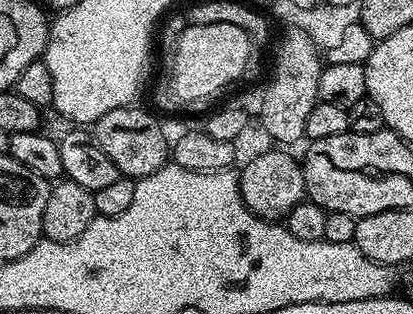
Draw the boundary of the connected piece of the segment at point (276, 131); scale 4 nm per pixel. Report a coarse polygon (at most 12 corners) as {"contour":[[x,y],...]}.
{"contour":[[295,27],[279,39],[262,93],[267,135],[305,138],[324,68]]}

